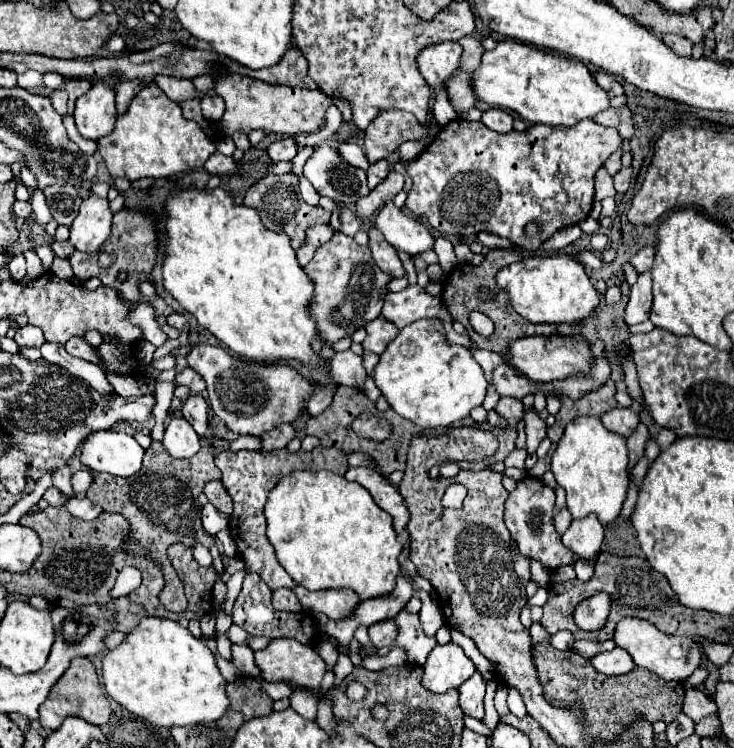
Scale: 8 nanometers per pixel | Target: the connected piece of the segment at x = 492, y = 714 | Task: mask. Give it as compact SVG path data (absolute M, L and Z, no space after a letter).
M491 678L491 680L487 682L487 692L485 692L485 718L483 718L483 722L485 722L491 730L493 730L493 728L497 726L497 722L499 722L499 714L497 714L497 710L495 710L495 706L493 706L495 690L497 690L497 684L495 684L495 678Z

